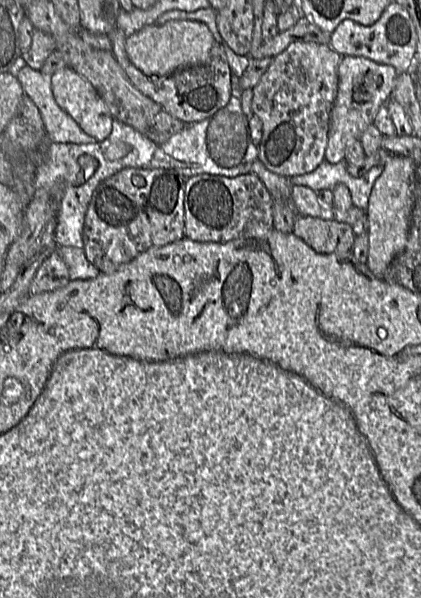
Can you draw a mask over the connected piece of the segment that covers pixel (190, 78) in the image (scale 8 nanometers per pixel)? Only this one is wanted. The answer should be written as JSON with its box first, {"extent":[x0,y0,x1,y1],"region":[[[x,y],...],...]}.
{"extent":[108,36,232,124],"region":[[[108,36],[112,52],[130,82],[145,96],[160,104],[165,111],[186,124],[199,122],[223,108],[231,96],[232,71],[222,44],[214,41],[208,59],[201,64],[186,66],[166,76],[150,76],[135,67],[125,51],[127,36]]]}

